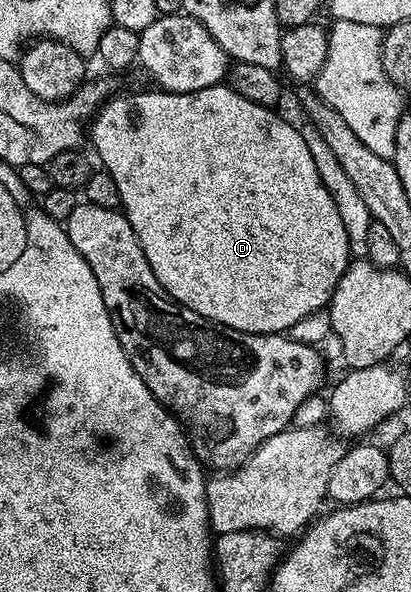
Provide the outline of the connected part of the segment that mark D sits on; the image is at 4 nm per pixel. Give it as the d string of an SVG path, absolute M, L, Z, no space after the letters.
M219 84L219 85L216 85L216 86L209 86L209 87L208 87L208 88L204 88L204 89L203 89L203 90L197 90L197 91L196 91L196 92L188 92L188 93L187 93L187 94L171 94L171 93L170 93L170 91L168 91L168 90L163 90L163 89L161 89L161 88L149 88L149 89L150 89L150 90L146 90L146 91L144 91L144 92L143 92L143 94L122 94L122 95L120 95L120 96L119 96L119 98L117 98L117 96L111 96L111 97L109 97L109 98L107 98L107 99L106 99L106 101L105 101L105 102L103 102L103 103L102 103L102 105L101 105L101 106L99 106L99 107L98 107L98 113L97 113L97 114L95 114L95 115L94 115L94 117L93 117L93 119L92 119L92 121L91 121L91 122L90 122L90 123L89 123L89 126L88 126L88 138L89 138L89 141L90 141L90 138L91 138L91 140L92 140L92 141L94 141L94 150L95 150L95 151L94 151L94 150L93 150L93 153L94 153L94 154L95 154L95 155L96 155L96 158L97 158L97 154L96 154L96 153L98 153L98 158L99 158L99 160L100 160L100 161L102 161L102 162L99 162L99 163L100 163L100 166L101 166L101 169L104 169L104 170L107 170L107 171L108 171L108 173L109 173L109 174L110 174L110 175L111 175L111 176L112 176L112 180L116 180L116 188L120 188L120 200L121 200L121 201L122 201L122 205L121 205L121 207L120 207L120 210L121 210L121 213L123 213L123 214L125 214L125 215L126 215L126 218L127 218L127 220L128 220L128 221L129 221L129 222L130 222L130 223L131 223L131 224L132 224L132 232L136 232L136 240L140 240L140 248L141 248L141 249L142 249L142 251L143 251L143 252L144 252L144 256L145 256L145 257L146 257L146 259L147 259L147 260L148 260L148 264L149 264L149 265L150 265L150 267L151 267L151 268L152 268L152 272L153 272L153 273L154 273L154 275L155 275L155 276L156 276L156 280L157 280L157 281L158 281L158 283L160 283L160 285L161 285L161 286L162 286L162 287L163 287L163 288L164 288L164 292L165 292L165 293L166 293L166 294L167 294L167 296L169 296L169 298L171 298L171 300L173 300L173 302L178 302L178 303L179 303L179 304L181 304L181 306L183 306L183 307L184 307L184 308L192 308L192 312L196 312L196 313L197 313L197 314L199 314L199 315L200 315L200 316L204 316L204 317L205 317L205 318L207 318L207 319L208 319L208 320L212 320L212 321L213 321L213 322L215 322L215 323L216 323L216 324L224 324L224 325L225 325L225 326L227 326L227 327L228 327L228 328L236 328L236 329L237 329L237 330L239 330L239 331L240 331L240 332L248 332L248 333L249 333L249 334L281 334L281 333L283 333L283 332L290 332L290 331L293 331L293 330L290 330L290 329L292 329L292 328L293 328L293 326L294 326L294 325L296 325L296 324L297 324L297 322L302 322L302 321L304 321L304 320L305 320L305 318L306 318L306 317L308 317L308 316L309 316L309 314L314 314L314 313L316 313L316 312L317 312L317 310L320 310L320 312L322 312L322 311L325 311L325 310L326 310L326 309L327 309L327 307L328 307L328 305L330 305L330 297L331 297L331 296L333 296L333 293L334 293L334 292L336 292L336 286L337 286L337 285L338 285L338 284L339 284L339 283L340 283L340 278L341 278L341 277L342 277L342 276L344 276L344 272L345 272L345 270L346 270L346 269L347 269L347 268L349 268L349 266L350 266L350 263L351 263L351 261L352 261L352 254L350 254L350 234L349 234L349 232L348 232L348 231L346 231L346 222L345 222L345 220L344 220L344 219L342 219L342 210L341 210L341 208L340 208L340 207L338 207L338 202L337 202L337 200L336 200L336 199L334 199L334 198L333 198L333 196L332 196L332 195L330 195L330 190L329 190L329 188L328 188L328 187L326 187L326 182L325 182L325 180L324 180L324 179L322 179L322 174L321 174L321 172L320 172L320 171L318 171L318 162L317 162L317 160L316 160L316 159L314 159L314 154L313 154L313 152L312 152L312 151L310 151L310 146L309 146L309 144L308 144L308 143L306 143L306 138L305 138L305 136L304 136L304 135L302 135L302 134L301 134L301 132L300 132L300 131L298 131L298 130L297 130L297 128L296 128L296 127L294 127L294 126L293 126L293 124L292 124L292 123L290 123L290 122L285 122L285 120L284 120L284 119L282 119L282 118L281 118L281 116L280 116L280 115L278 115L278 114L277 114L277 113L278 113L278 112L279 112L279 111L278 111L278 110L277 110L277 109L274 109L274 108L271 108L271 107L268 107L268 106L261 106L261 105L260 105L260 104L252 104L252 100L244 100L244 96L240 96L240 92L236 92L236 91L235 91L235 90L233 90L233 88L232 88L232 87L230 87L230 85L229 85L229 84Z

